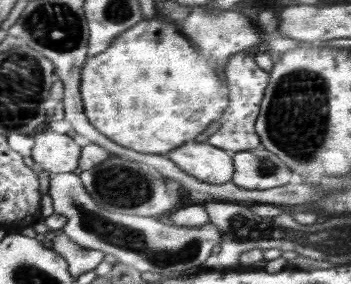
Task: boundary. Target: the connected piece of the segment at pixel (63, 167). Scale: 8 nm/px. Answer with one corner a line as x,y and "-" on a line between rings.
50,130
36,134
31,157
53,176
79,167
80,151
82,147
72,137

